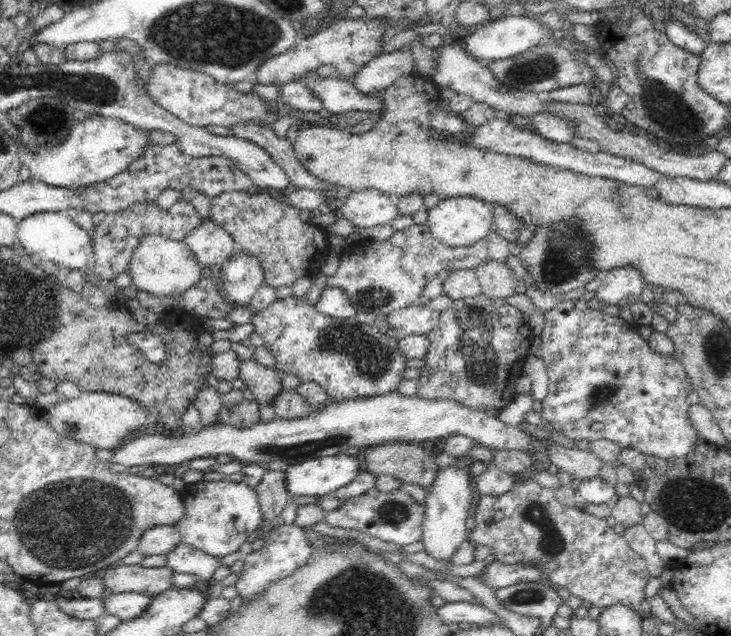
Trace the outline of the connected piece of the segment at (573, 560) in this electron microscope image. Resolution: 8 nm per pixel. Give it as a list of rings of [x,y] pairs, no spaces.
[[[524,479],[512,485],[506,494],[482,495],[474,514],[474,522],[476,525],[467,540],[476,546],[488,546],[496,561],[507,565],[535,566],[546,574],[543,576],[546,586],[566,588],[571,596],[588,600],[593,606],[606,608],[614,603],[624,603],[642,615],[642,618],[652,614],[650,599],[644,599],[644,587],[650,578],[647,562],[630,548],[623,535],[606,523],[605,518],[585,512],[581,504],[571,507],[561,504],[551,485],[543,486],[533,479]]]

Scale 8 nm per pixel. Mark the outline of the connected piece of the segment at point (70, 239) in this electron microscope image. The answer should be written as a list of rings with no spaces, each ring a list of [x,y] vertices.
[[[61,211],[34,213],[23,218],[17,223],[17,240],[25,255],[38,255],[67,269],[84,270],[90,266],[95,256],[88,232]]]

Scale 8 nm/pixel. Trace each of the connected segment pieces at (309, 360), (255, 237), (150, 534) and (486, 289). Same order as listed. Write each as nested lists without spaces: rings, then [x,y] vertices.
[[[290,295],[284,300],[277,300],[264,310],[252,313],[255,331],[262,336],[265,347],[276,360],[274,370],[283,374],[297,376],[301,383],[314,382],[328,394],[330,402],[370,398],[397,392],[402,382],[403,372],[407,368],[402,352],[398,351],[396,339],[387,336],[387,329],[379,329],[374,324],[365,324],[352,318],[332,318],[322,314],[306,298]]]
[[[284,191],[276,196],[260,192],[253,195],[226,192],[211,198],[212,221],[224,227],[235,241],[237,250],[256,256],[264,269],[265,284],[275,289],[292,286],[302,278],[302,244],[306,244],[308,234],[312,234],[312,223],[302,217],[302,210],[283,202],[286,195]]]
[[[160,525],[145,530],[136,549],[142,556],[165,555],[180,543],[177,525]]]
[[[486,260],[475,268],[481,292],[488,298],[506,298],[516,294],[520,281],[503,262]]]

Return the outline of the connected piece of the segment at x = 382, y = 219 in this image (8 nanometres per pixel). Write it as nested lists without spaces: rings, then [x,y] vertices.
[[[366,189],[348,192],[338,214],[356,228],[372,228],[390,224],[398,216],[398,209],[396,200],[389,194]]]

